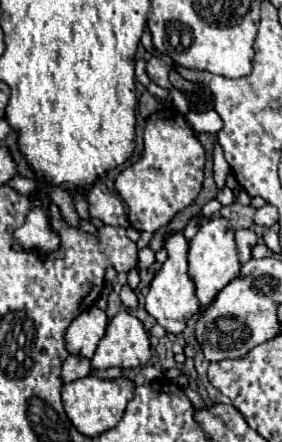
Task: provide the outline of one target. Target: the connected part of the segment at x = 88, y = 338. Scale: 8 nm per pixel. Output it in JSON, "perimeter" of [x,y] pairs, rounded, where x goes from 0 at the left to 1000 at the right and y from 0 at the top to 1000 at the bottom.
{"perimeter":[[[323,695],[294,704],[230,749],[230,785],[252,803],[323,812],[344,776],[372,758],[379,744],[379,713],[351,695]]]}

